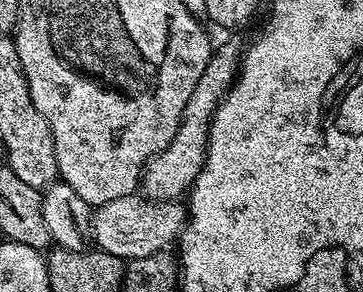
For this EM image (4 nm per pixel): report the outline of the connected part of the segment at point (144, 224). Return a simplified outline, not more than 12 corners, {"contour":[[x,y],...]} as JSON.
{"contour":[[136,192],[93,209],[95,245],[123,262],[165,251],[187,207]]}

